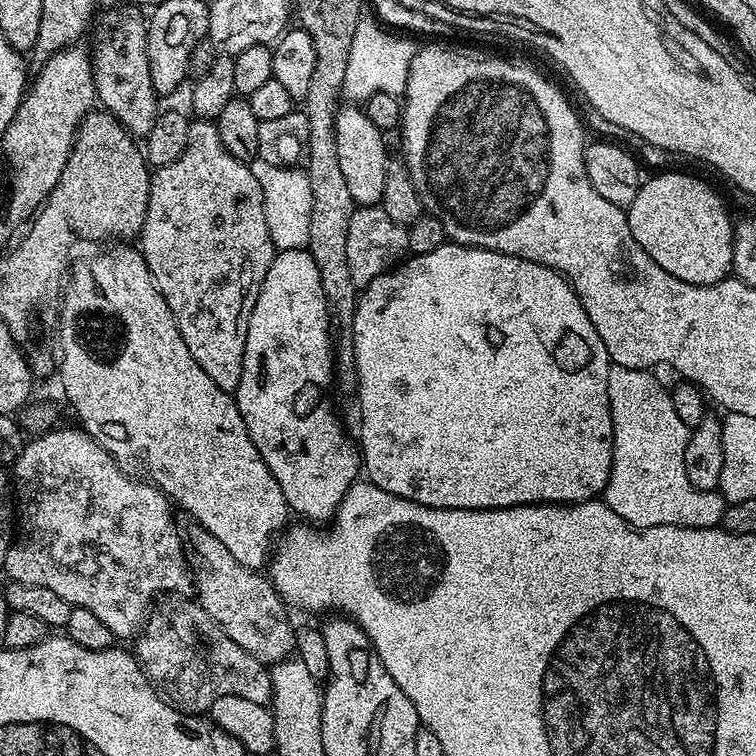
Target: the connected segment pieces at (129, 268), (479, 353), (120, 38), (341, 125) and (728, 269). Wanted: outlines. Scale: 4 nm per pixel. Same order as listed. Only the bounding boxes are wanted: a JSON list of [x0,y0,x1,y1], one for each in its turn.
[[58,246,290,570],[350,242,612,508],[91,8,158,138],[336,106,390,206],[627,172,734,284]]

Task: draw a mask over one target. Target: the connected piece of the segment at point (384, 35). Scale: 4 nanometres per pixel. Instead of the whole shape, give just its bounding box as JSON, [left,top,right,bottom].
[343,18,415,102]

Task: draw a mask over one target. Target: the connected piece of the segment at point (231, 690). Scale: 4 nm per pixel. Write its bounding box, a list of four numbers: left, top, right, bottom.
[134,598,271,714]

